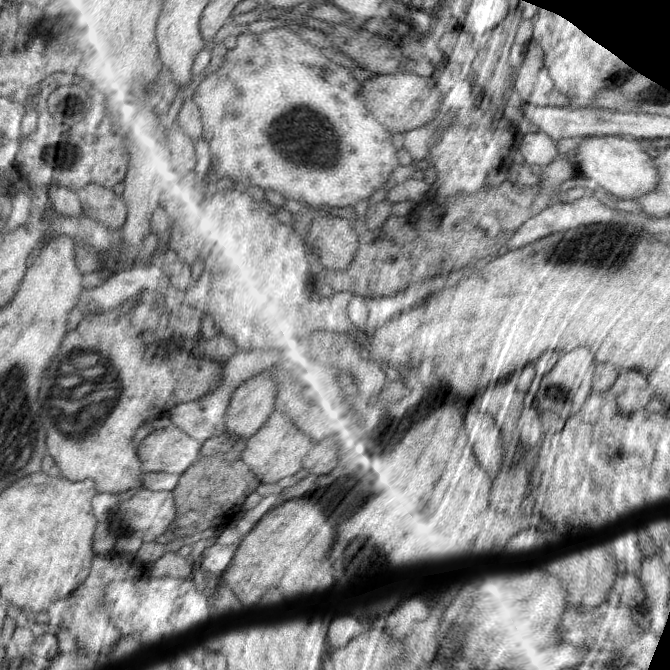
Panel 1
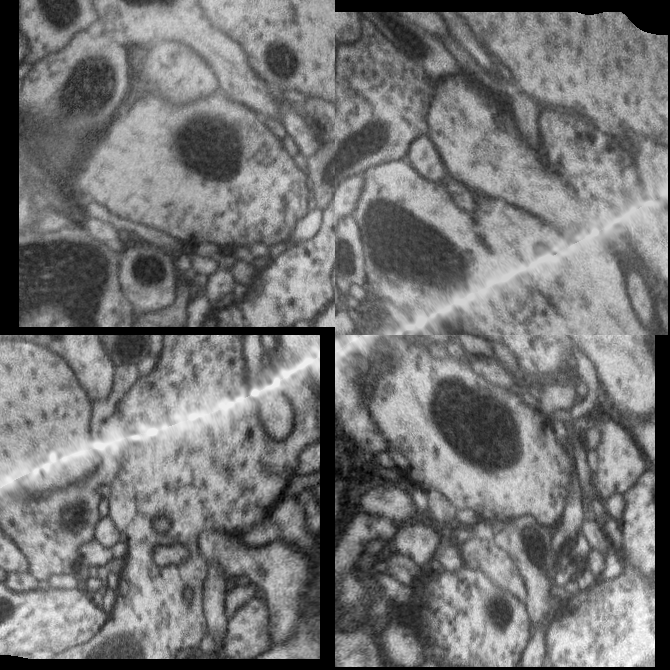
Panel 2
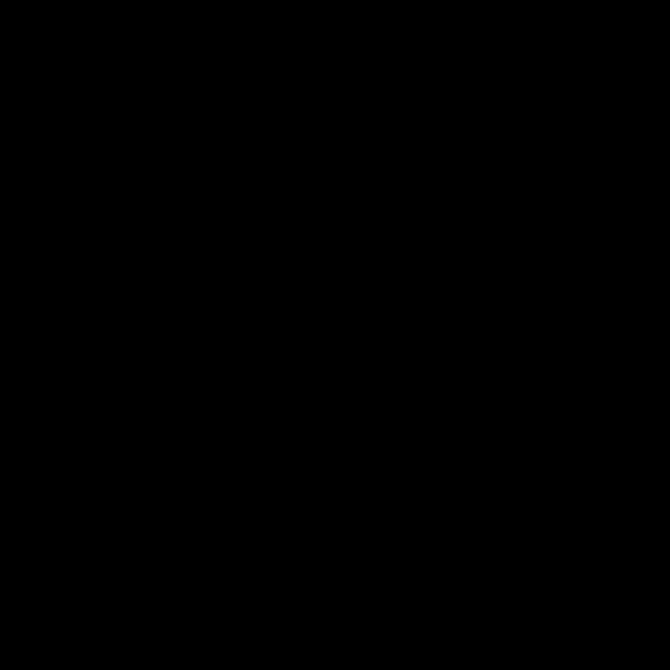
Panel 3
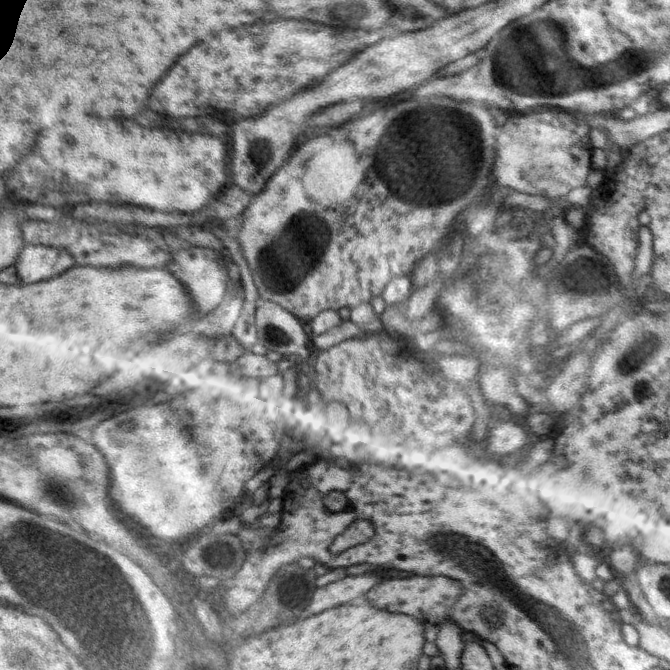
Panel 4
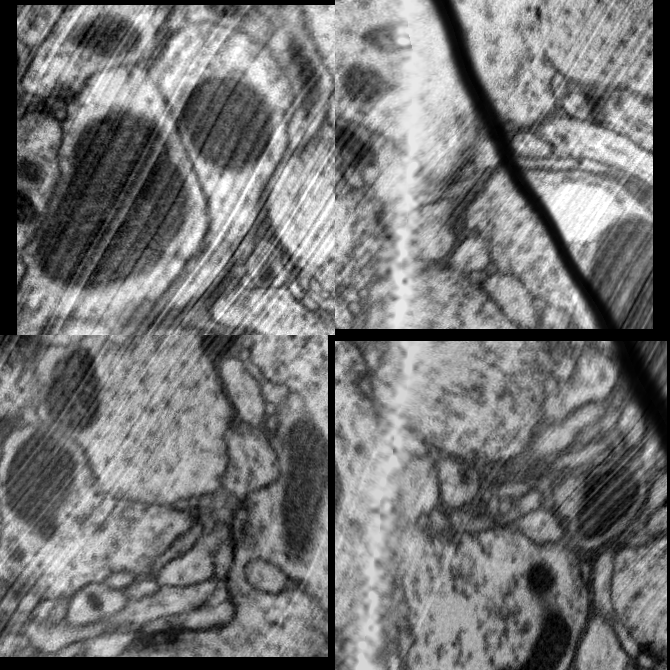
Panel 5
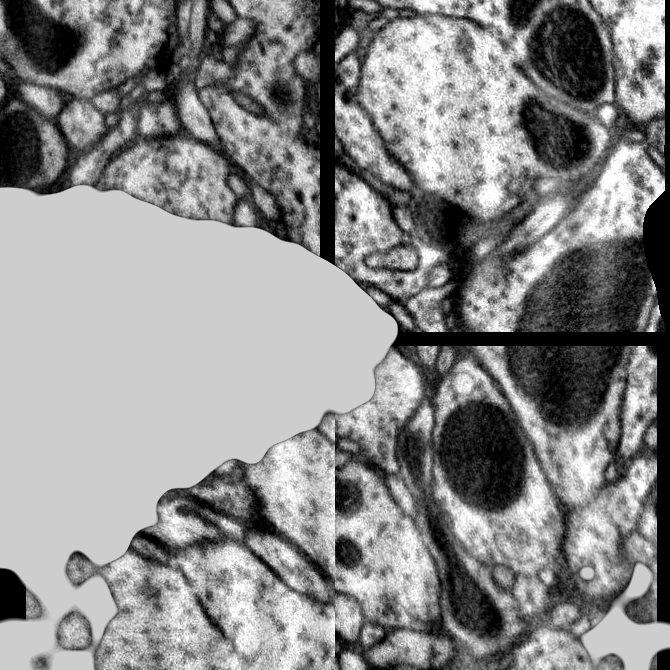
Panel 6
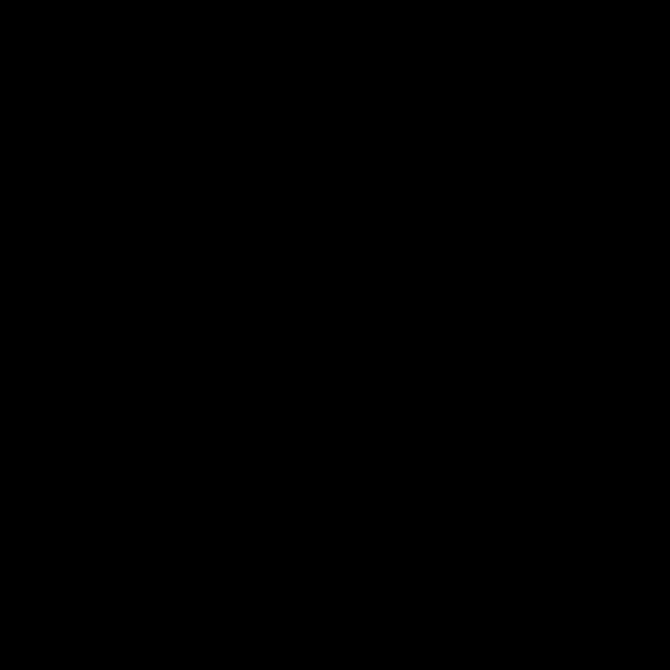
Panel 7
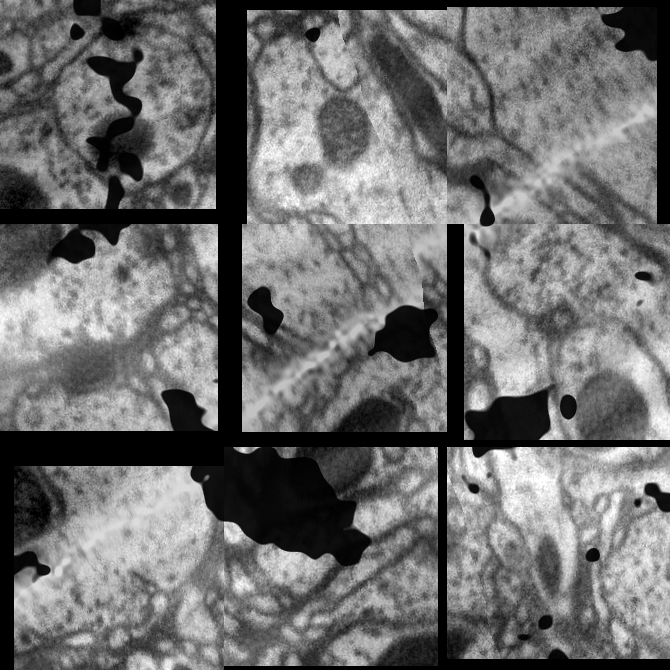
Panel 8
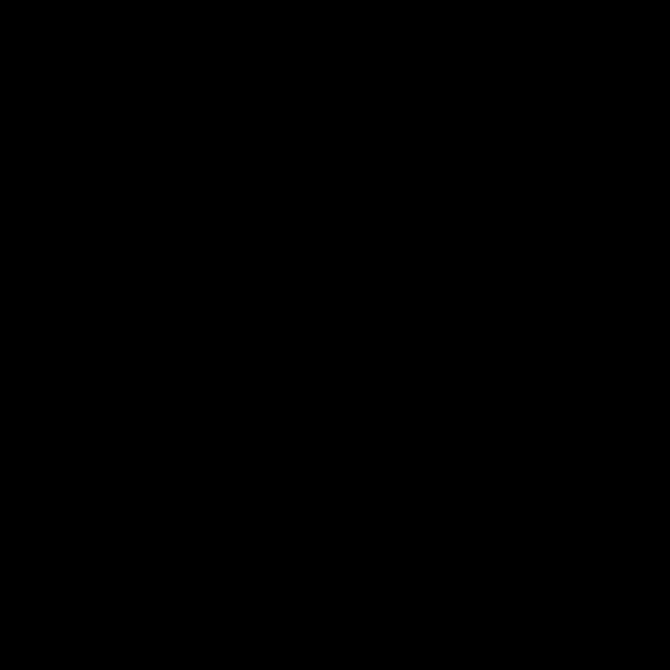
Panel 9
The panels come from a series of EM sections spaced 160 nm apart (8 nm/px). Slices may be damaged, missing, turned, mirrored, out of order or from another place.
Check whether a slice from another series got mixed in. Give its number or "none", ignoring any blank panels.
1

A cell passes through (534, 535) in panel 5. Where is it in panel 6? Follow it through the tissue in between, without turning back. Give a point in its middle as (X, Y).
(49, 103)

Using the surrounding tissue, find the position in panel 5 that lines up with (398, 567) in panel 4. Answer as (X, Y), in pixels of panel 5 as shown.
(262, 422)

